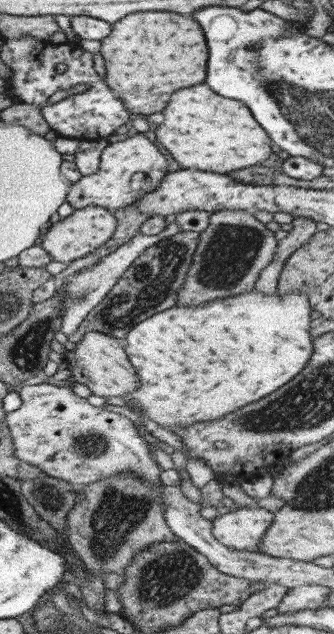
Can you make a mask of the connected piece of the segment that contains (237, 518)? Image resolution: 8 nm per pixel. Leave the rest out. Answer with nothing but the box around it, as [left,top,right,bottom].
[212,506,274,552]

